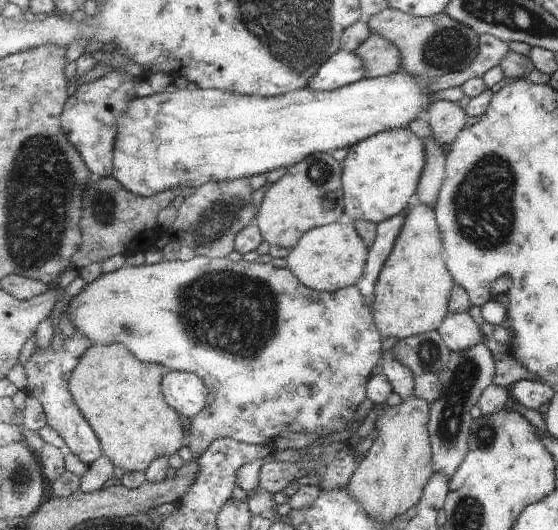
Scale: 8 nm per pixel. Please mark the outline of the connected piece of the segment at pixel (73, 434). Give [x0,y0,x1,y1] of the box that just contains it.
[23,328,104,464]

